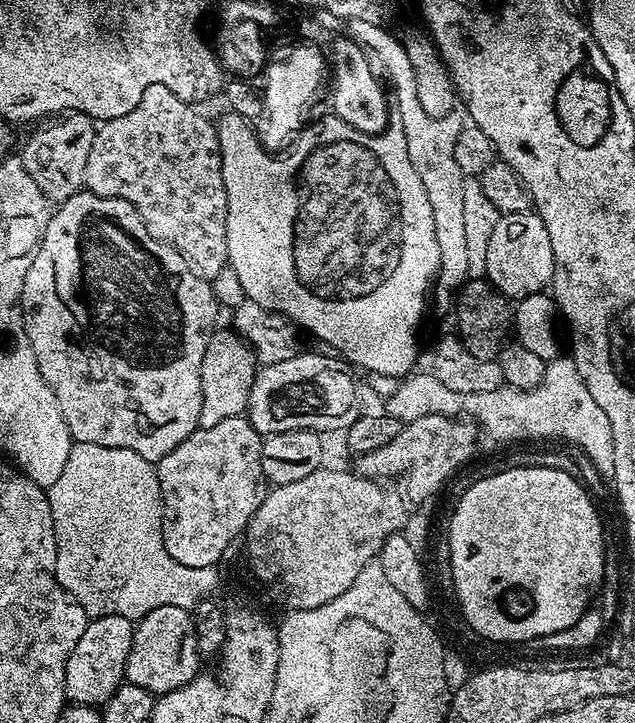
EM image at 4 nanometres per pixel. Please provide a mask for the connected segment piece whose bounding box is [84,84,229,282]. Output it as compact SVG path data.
M155 84L147 88L146 94L142 94L142 102L138 102L130 114L103 121L97 127L84 187L99 196L130 202L154 238L178 250L201 280L211 282L220 271L229 267L228 202L217 125L213 121L211 124L196 108L199 107L178 98L174 90L166 90L166 86Z

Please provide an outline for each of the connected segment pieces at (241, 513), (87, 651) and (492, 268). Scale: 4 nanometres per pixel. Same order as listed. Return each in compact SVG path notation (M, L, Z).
M247 415L222 418L222 422L209 428L197 428L186 442L170 450L156 464L156 476L160 480L160 493L164 496L164 541L166 550L182 566L211 568L228 552L228 547L245 535L248 523L269 492L270 485L262 470L262 434L248 421Z
M104 615L89 621L67 662L67 697L75 703L103 707L127 677L135 623L124 615Z
M533 210L522 214L501 215L490 239L486 270L492 287L509 298L529 296L549 287L547 284L551 282L552 275L555 272L557 275L558 261L550 230L539 212Z

